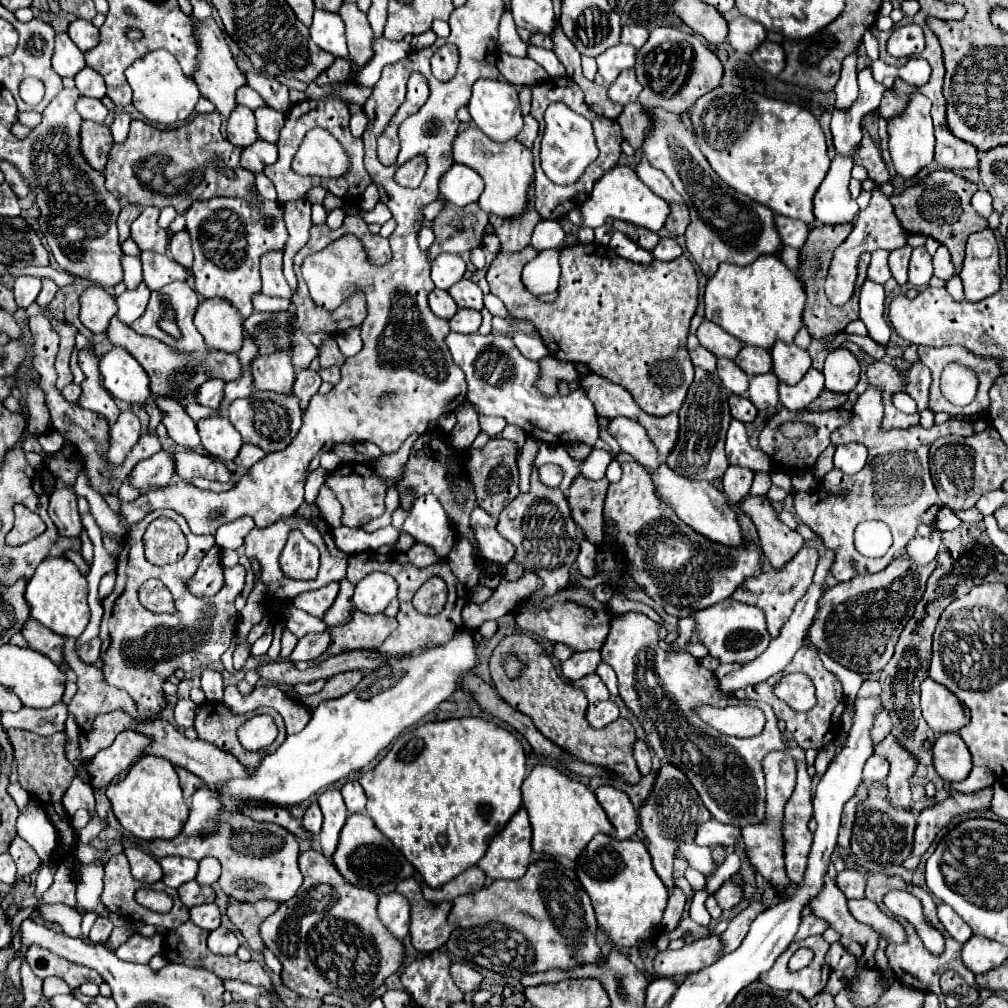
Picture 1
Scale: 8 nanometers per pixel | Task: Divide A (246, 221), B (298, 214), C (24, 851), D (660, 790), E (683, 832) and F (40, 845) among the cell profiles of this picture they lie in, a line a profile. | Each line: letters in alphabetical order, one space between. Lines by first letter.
A
B
C
D E
F

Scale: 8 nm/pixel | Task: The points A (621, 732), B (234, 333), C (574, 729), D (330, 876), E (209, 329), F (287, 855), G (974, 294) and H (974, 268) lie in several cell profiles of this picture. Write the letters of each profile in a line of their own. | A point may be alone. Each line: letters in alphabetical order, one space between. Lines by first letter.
A C
B E
D
F
G H

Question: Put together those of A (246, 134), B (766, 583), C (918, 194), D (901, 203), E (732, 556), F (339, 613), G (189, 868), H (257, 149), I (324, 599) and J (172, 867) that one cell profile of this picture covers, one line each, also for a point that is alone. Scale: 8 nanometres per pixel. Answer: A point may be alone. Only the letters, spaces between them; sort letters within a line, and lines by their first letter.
A
B
C D
E
F
G J
H
I

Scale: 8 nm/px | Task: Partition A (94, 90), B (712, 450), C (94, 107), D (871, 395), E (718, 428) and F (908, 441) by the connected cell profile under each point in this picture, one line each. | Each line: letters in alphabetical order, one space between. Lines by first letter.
A
B E
C
D F

